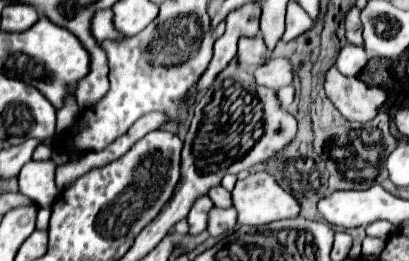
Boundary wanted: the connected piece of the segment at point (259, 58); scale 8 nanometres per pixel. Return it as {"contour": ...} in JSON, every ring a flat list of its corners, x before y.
{"contour":[[261,36,255,38,241,38,239,40,239,62,249,66,249,68,259,68,261,64,265,64,265,60,269,60,269,50,265,46,265,40]]}

